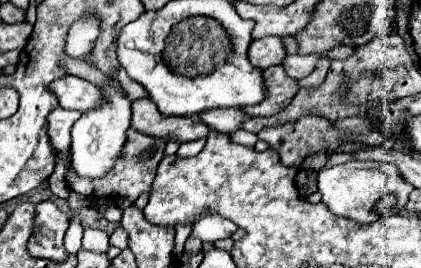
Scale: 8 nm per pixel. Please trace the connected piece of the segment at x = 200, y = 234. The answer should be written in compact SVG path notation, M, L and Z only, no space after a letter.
M205 214L193 224L193 236L203 242L215 242L221 238L229 238L235 232L235 224L219 214Z

